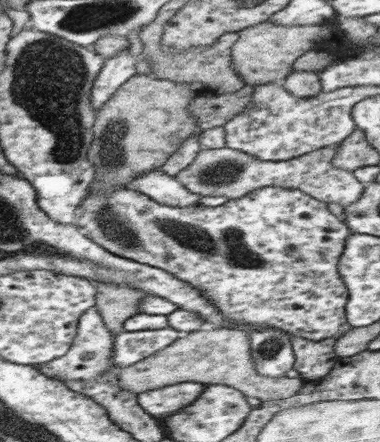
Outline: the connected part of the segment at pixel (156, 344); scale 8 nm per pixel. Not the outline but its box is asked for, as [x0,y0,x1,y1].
[115,326,187,371]

